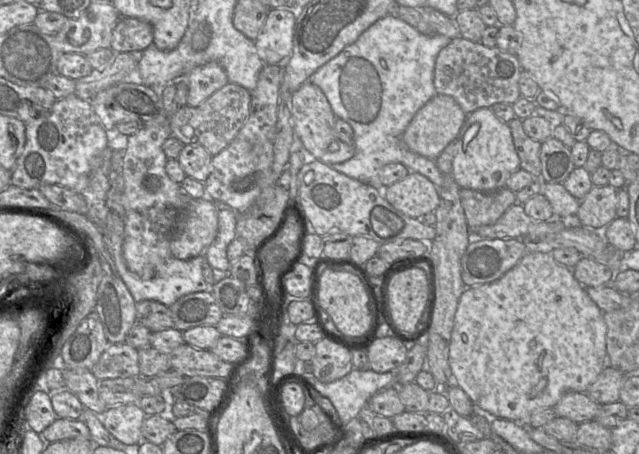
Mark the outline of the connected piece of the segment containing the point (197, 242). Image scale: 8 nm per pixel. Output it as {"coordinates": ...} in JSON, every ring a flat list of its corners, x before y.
{"coordinates":[[202,197,190,200,181,213,170,241,172,257,187,260,204,255,218,233,218,211,216,203]]}

